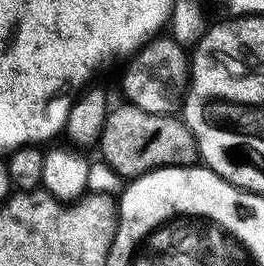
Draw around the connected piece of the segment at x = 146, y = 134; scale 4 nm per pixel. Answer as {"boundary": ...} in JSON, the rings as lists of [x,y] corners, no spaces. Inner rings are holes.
{"boundary":[[[122,103],[110,110],[103,120],[97,142],[98,156],[125,179],[140,177],[166,165],[196,164],[199,148],[195,146],[189,127],[178,116],[141,111],[136,105]]]}

